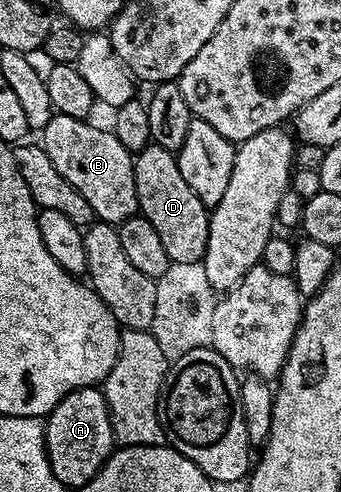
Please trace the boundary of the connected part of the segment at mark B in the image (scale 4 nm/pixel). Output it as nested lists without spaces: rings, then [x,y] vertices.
[[[55,113],[49,124],[45,124],[41,138],[43,151],[53,160],[53,168],[89,200],[89,208],[93,208],[98,221],[118,224],[136,217],[139,201],[133,154],[114,133],[91,128],[82,118]]]

